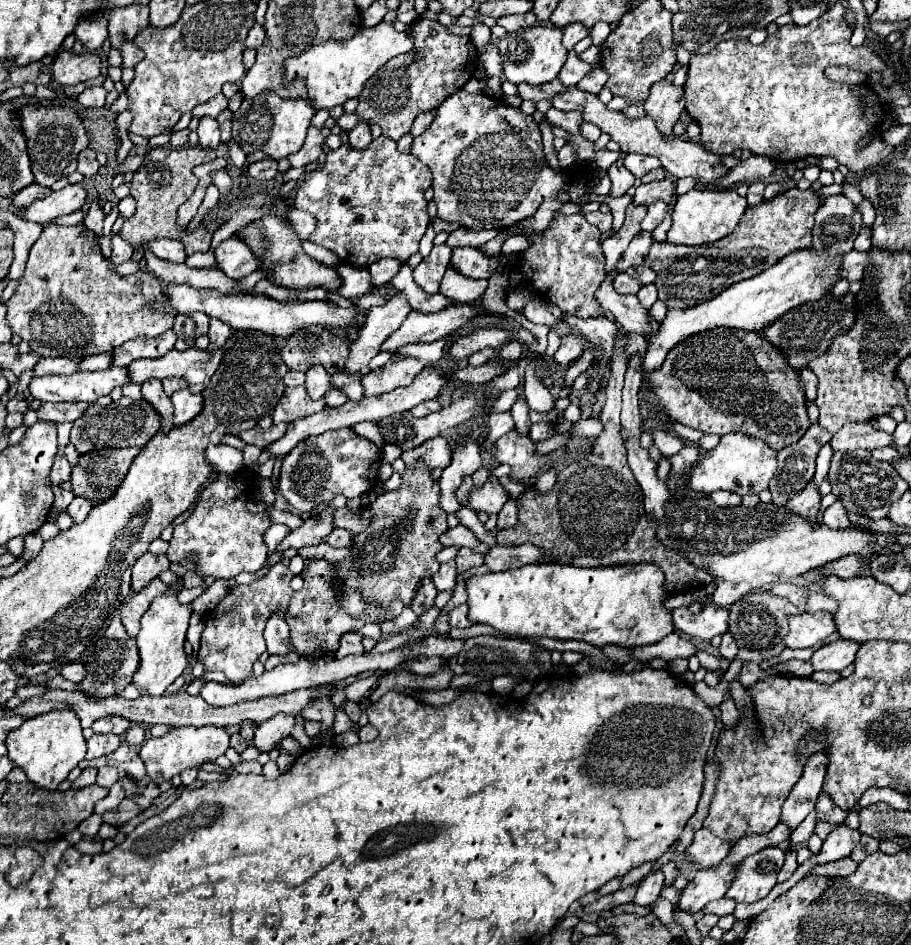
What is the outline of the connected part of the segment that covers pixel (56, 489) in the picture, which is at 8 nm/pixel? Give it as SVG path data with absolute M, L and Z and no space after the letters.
M51 484L51 489L54 493L53 511L65 511L72 502L74 495L72 492L63 490L60 486Z

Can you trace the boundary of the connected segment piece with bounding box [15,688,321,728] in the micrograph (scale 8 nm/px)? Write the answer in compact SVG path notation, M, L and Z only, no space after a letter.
M321 688L315 690L297 690L291 694L283 694L283 696L271 696L271 698L261 698L261 700L253 700L253 702L243 702L243 704L233 704L233 706L223 706L223 708L213 708L209 706L203 698L199 696L191 696L185 690L179 690L177 694L169 694L169 696L143 696L137 700L125 700L125 698L105 698L105 700L93 700L83 696L81 692L63 692L63 690L49 690L45 696L41 698L29 698L25 704L21 704L19 708L15 708L15 714L21 714L25 718L33 718L39 716L43 712L51 712L51 710L73 710L77 714L77 718L81 720L83 728L89 728L93 724L93 720L99 720L103 716L125 716L127 720L131 720L133 724L165 724L165 726L231 726L231 724L241 724L243 720L251 720L251 722L265 722L269 718L273 718L275 714L287 714L287 716L299 716L301 710L311 704L311 700L317 700L321 696Z

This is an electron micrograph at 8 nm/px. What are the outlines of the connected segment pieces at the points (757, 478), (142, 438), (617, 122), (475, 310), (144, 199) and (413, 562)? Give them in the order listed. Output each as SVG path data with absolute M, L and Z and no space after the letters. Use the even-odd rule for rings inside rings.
M741 432L725 434L713 450L705 452L701 456L701 460L695 462L685 486L689 490L701 492L701 494L711 494L715 490L729 490L729 492L735 492L739 496L759 494L761 490L767 490L769 480L777 468L775 456L777 456L777 452L771 450L759 438L751 438L747 434L741 434Z
M121 398L117 402L111 402L109 406L91 404L75 422L71 428L71 444L79 454L87 454L95 448L129 448L137 446L143 448L157 432L159 432L159 416L153 410L151 404L145 400L131 400Z
M577 86L567 88L567 92L557 94L553 98L553 108L569 112L569 110L579 110L583 114L583 120L593 122L595 126L599 126L605 134L609 134L619 146L621 152L637 152L637 154L649 154L649 156L657 156L661 166L673 174L675 178L683 178L683 176L693 176L697 178L705 188L707 186L715 186L715 180L719 180L719 176L725 176L729 172L729 168L725 168L721 164L721 156L707 152L699 142L693 140L681 140L677 136L665 138L663 134L659 134L659 130L655 128L655 122L651 120L651 116L643 116L639 120L629 120L625 118L621 112L613 112L607 110L607 106L595 96L595 94L587 94L581 92Z
M477 302L469 304L453 304L441 312L435 314L421 314L421 312L411 312L407 320L401 324L397 332L393 332L385 342L381 350L395 352L403 344L413 344L413 342L435 342L451 332L455 332L459 326L467 324L475 316L487 314Z
M163 146L163 148L151 148L147 150L141 168L133 174L131 180L131 192L129 196L135 200L137 204L137 212L123 224L121 228L121 238L131 246L131 248L139 248L143 242L155 240L155 238L177 238L185 244L187 254L195 254L195 252L207 252L211 248L211 230L207 224L199 224L195 230L187 230L187 228L177 228L177 208L187 202L191 198L191 194L195 192L199 180L193 174L193 168L205 162L215 160L217 154L215 150L207 150L201 146L183 146L183 148L171 148L171 146Z
M415 464L411 468L405 468L401 474L401 486L397 490L379 494L377 500L371 504L371 512L375 512L375 520L371 524L355 534L355 544L351 544L351 552L345 560L329 562L325 558L311 558L307 570L301 574L303 588L299 594L295 592L291 596L291 604L285 612L285 622L291 632L291 646L293 652L297 652L301 658L323 658L333 656L339 648L339 640L345 632L355 632L363 628L367 622L383 622L383 620L395 620L405 606L411 604L415 598L415 592L423 578L431 578L439 570L439 562L435 560L435 554L443 550L439 544L439 536L447 530L447 512L439 508L439 484L431 478L431 468L425 464ZM329 580L339 580L339 584L347 584L347 588L359 588L363 592L365 600L371 600L375 604L367 610L367 616L363 620L355 620L355 616L347 616L343 608L339 608L339 600L335 600L335 592L331 592Z

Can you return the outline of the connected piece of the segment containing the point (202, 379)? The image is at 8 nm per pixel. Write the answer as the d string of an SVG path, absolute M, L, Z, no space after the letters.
M233 334L227 344L223 344L223 348L219 350L199 350L199 348L189 348L187 352L177 352L177 350L171 350L167 352L165 356L161 358L153 358L153 360L135 360L127 366L129 374L131 374L131 380L135 380L137 384L143 384L151 378L157 378L157 380L165 380L169 376L177 376L177 378L187 378L187 384L189 384L189 390L195 392L195 394L201 394L203 388L209 384L211 376L215 374L215 370L219 368L221 360L223 360L223 352L227 352L233 344L237 342L237 336Z

